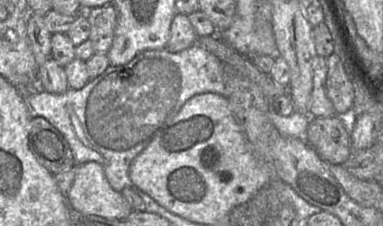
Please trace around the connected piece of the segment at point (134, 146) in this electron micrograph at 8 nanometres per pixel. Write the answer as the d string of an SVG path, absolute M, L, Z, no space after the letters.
M192 45L176 53L167 48L147 50L125 65L110 65L82 89L69 88L62 94L41 90L27 97L26 102L33 116L44 117L63 134L72 150L75 166L89 161L98 162L103 166L111 187L122 193L124 188L135 186L129 177L131 162L186 101L202 93L217 93L225 97L230 95L224 81L224 66L224 62L199 45Z

